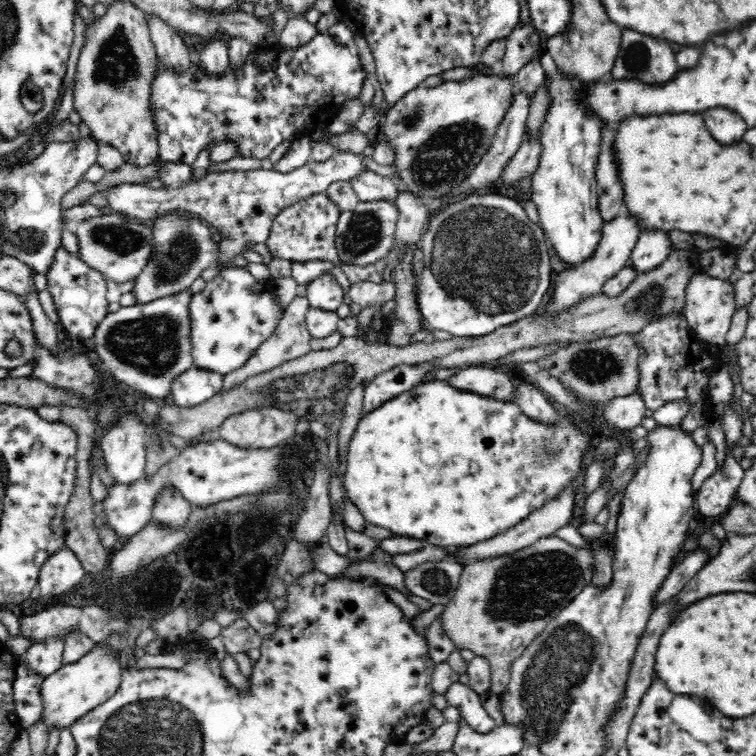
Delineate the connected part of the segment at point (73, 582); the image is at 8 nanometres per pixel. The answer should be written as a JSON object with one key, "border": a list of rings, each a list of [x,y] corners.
{"border":[[[64,543],[42,563],[38,571],[38,585],[42,596],[70,591],[79,584],[85,573],[76,553]]]}

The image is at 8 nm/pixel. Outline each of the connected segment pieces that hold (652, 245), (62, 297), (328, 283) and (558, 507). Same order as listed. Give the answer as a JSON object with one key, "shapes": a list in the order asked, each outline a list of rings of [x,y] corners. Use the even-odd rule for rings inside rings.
{"shapes":[[[[644,228],[629,260],[638,272],[647,271],[664,262],[673,250],[668,231]]],[[[62,245],[54,256],[52,268],[46,274],[47,290],[54,299],[64,329],[80,339],[90,339],[95,336],[97,326],[108,315],[106,282],[100,271],[88,266],[82,259],[70,257],[61,247]]],[[[330,271],[322,272],[306,287],[305,297],[308,299],[310,307],[335,312],[341,303],[348,301],[348,296],[339,285],[336,275]]],[[[572,486],[566,488],[558,498],[550,500],[542,510],[536,510],[529,514],[520,524],[516,524],[514,528],[509,528],[508,532],[496,536],[496,538],[490,538],[490,540],[484,540],[484,542],[478,542],[474,546],[464,546],[464,548],[448,548],[446,556],[447,560],[466,566],[472,562],[478,562],[478,560],[492,560],[492,558],[500,558],[504,554],[518,552],[518,550],[524,550],[528,548],[532,543],[540,540],[542,537],[549,537],[560,530],[562,526],[568,524],[570,516],[572,516],[572,508],[574,508],[574,489]]]]}

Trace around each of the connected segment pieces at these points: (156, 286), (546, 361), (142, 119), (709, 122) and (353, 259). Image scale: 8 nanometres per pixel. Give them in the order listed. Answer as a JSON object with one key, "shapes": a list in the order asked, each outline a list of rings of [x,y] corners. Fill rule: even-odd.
{"shapes":[[[[178,210],[158,216],[154,231],[154,254],[142,274],[136,278],[134,292],[139,296],[139,303],[152,302],[171,294],[184,291],[200,276],[204,268],[218,266],[215,250],[217,242],[210,241],[213,229],[196,214],[189,211],[183,216],[173,215]]],[[[621,333],[601,337],[590,342],[570,342],[552,350],[536,362],[546,373],[557,379],[564,387],[580,399],[590,401],[598,407],[614,398],[628,396],[638,391],[641,382],[641,362],[647,350],[639,346],[634,335]]],[[[115,1],[110,8],[107,8],[105,14],[99,18],[94,18],[90,26],[84,28],[84,43],[80,48],[80,54],[76,62],[76,69],[74,74],[74,85],[72,90],[72,100],[74,101],[73,110],[79,114],[81,122],[84,122],[93,134],[95,140],[102,140],[110,146],[114,146],[116,150],[119,150],[123,154],[124,162],[130,164],[134,168],[144,168],[150,166],[153,163],[159,161],[159,146],[158,146],[158,134],[160,131],[156,129],[156,117],[154,117],[153,101],[152,99],[152,82],[156,80],[156,74],[158,74],[159,60],[157,52],[150,36],[150,27],[148,26],[147,16],[139,8],[136,8],[130,2]]],[[[718,107],[704,110],[702,113],[703,122],[716,141],[731,145],[742,139],[747,124],[734,110]]],[[[380,199],[360,202],[352,209],[342,211],[336,226],[335,245],[340,255],[340,263],[350,262],[358,265],[374,263],[386,257],[393,248],[395,226],[399,210],[394,199]]]]}

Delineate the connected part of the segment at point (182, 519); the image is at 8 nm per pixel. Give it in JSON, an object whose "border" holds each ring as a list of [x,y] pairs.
{"border":[[[168,484],[155,496],[151,518],[164,525],[179,527],[186,522],[190,509],[191,504],[184,495],[174,485]]]}

